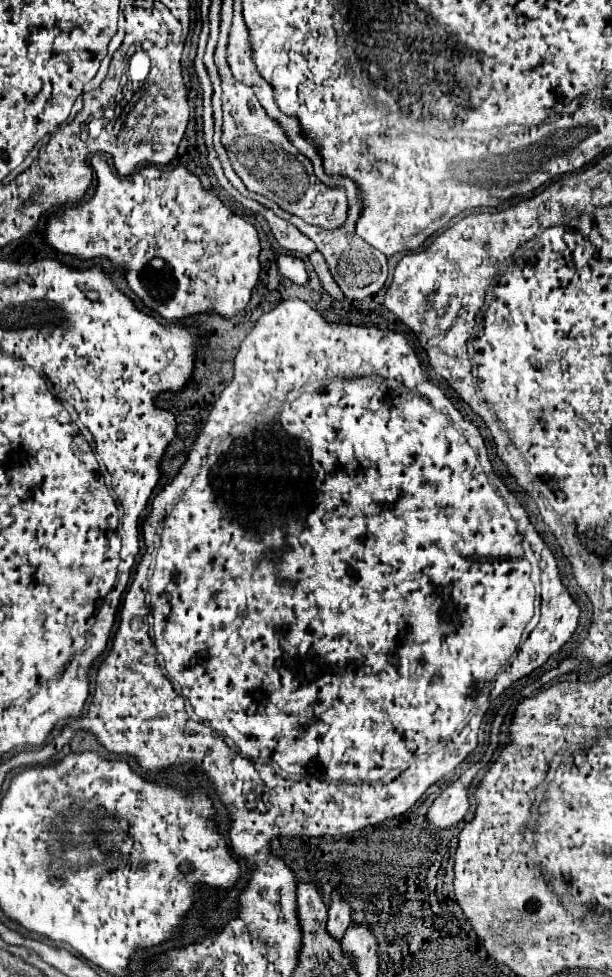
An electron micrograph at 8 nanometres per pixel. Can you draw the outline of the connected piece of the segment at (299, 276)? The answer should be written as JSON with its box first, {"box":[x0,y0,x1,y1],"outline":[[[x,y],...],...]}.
{"box":[277,256,309,286],"outline":[[[279,256],[277,258],[277,266],[279,266],[279,272],[289,278],[293,284],[297,286],[305,286],[309,282],[309,276],[307,276],[307,270],[305,270],[305,264],[301,258],[295,258],[295,256]]]}

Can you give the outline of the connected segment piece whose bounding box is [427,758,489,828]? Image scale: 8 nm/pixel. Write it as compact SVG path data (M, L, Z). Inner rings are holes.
M485 758L481 764L477 764L477 768L469 768L459 780L455 780L455 784L451 784L441 792L441 796L429 808L429 814L427 814L429 822L433 822L437 828L449 828L449 826L457 826L467 816L471 806L467 798L467 790L473 778L477 776L479 768L483 768L483 764L487 762L489 760Z

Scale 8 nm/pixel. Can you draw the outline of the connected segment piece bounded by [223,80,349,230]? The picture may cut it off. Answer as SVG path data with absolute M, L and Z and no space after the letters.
M241 82L223 84L223 144L237 176L251 192L263 194L279 204L279 208L303 218L307 224L325 230L341 228L347 220L349 202L345 188L329 188L317 180L309 158L305 158L285 136L281 124L269 118L255 98L253 90Z

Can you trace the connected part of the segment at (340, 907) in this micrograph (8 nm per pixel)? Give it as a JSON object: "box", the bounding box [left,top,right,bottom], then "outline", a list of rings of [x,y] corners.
{"box":[327,892,351,940],"outline":[[[339,892],[331,894],[331,904],[329,904],[329,920],[327,920],[327,928],[329,934],[333,936],[333,940],[341,940],[347,926],[351,922],[351,908],[345,900],[341,900]]]}

